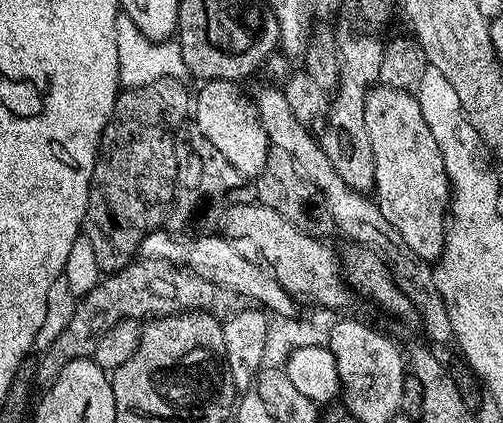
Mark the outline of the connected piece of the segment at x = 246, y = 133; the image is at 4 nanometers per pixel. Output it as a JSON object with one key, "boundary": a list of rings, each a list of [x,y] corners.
{"boundary":[[[231,81],[203,82],[193,102],[193,120],[209,142],[223,155],[245,178],[258,177],[268,159],[271,149],[267,133],[261,127],[260,116],[254,101],[241,92],[241,86]]]}

